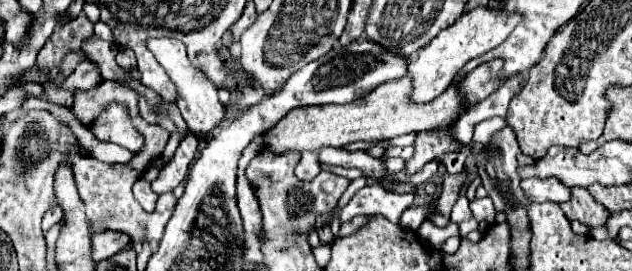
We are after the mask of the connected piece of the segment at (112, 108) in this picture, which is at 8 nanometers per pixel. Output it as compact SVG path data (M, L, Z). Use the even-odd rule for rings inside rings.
M118 103L106 107L106 141L118 143L120 147L126 147L130 151L138 151L144 141L132 127L126 109Z

